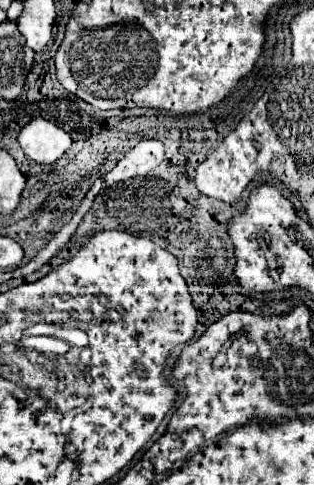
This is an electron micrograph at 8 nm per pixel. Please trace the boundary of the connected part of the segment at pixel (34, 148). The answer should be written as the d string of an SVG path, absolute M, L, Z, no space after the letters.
M32 119L18 133L18 143L26 157L36 163L58 161L72 145L70 135L48 119Z

